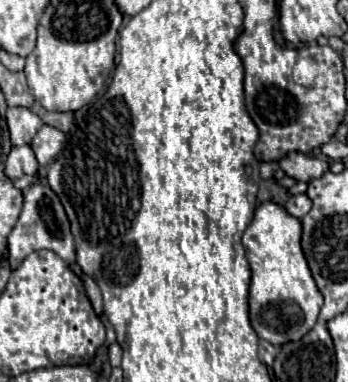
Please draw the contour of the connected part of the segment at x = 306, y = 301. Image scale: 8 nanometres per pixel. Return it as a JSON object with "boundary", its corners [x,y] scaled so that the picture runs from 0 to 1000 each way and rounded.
{"boundary":[[[753,531],[695,615],[695,641],[724,699],[718,840],[741,882],[782,903],[868,887],[902,856],[925,804],[925,772],[862,647],[862,610],[868,584],[851,568],[833,568],[793,531]]]}

